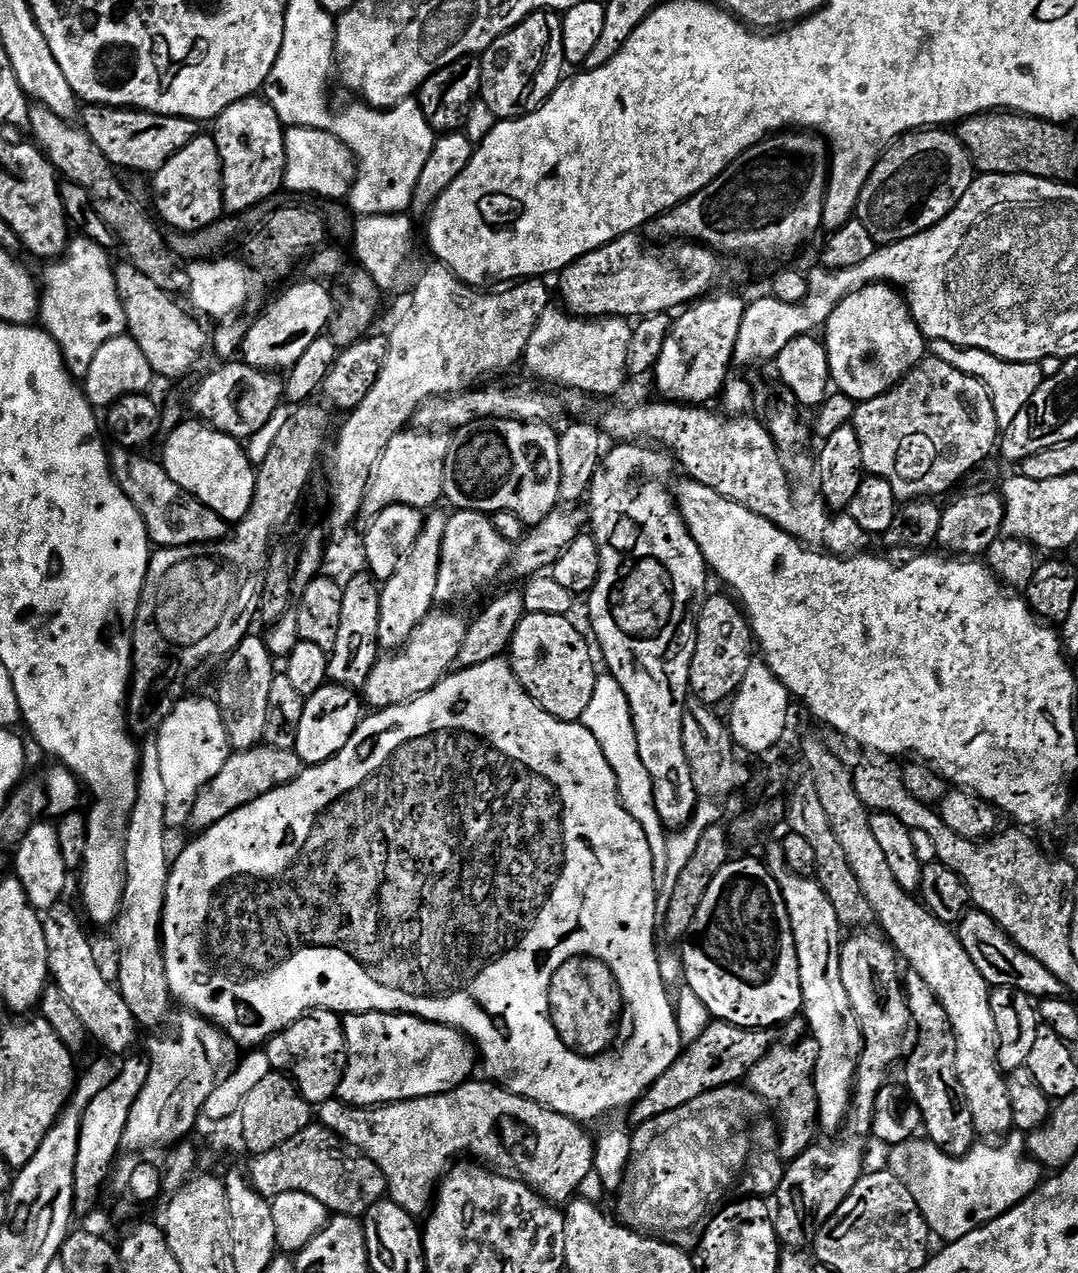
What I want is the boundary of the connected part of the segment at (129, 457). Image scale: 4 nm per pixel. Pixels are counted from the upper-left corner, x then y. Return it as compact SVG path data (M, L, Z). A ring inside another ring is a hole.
M113 447L110 452L110 467L116 484L134 502L138 514L148 531L148 539L156 548L181 548L191 544L213 544L215 540L225 539L230 532L229 521L210 510L194 494L182 490L170 474L166 474L163 463L147 460L135 451Z

